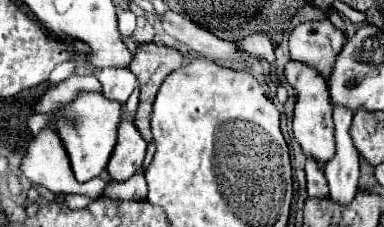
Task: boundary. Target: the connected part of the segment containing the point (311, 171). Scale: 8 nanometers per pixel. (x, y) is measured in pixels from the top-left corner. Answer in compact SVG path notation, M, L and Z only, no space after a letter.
M308 159L306 161L306 191L308 191L308 197L314 197L314 199L326 199L328 197L328 185L326 185L326 177L324 173L320 171L318 163L314 159Z

